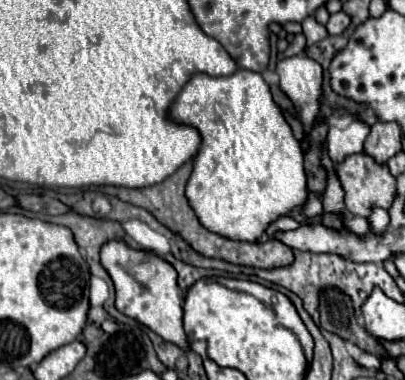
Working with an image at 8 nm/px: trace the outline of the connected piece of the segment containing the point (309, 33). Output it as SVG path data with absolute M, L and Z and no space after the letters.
M308 16L308 18L302 22L302 28L304 28L304 34L306 34L306 38L308 38L308 44L316 44L318 40L322 40L322 38L328 36L328 30L326 30L322 24L318 24L318 22L314 20L314 16Z

